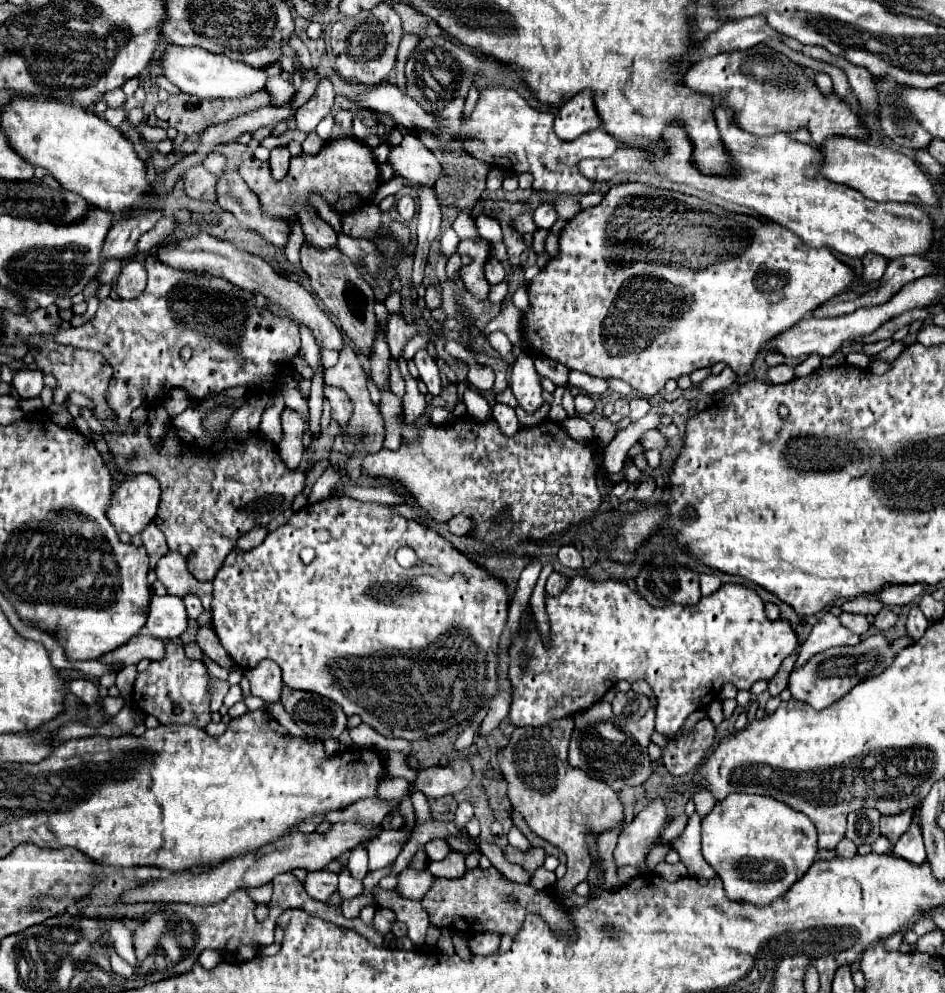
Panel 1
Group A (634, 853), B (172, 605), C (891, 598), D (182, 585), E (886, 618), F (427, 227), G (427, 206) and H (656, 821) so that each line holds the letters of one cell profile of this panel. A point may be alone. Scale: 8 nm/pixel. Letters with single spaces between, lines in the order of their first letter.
A H
B
C
D
E
F G

